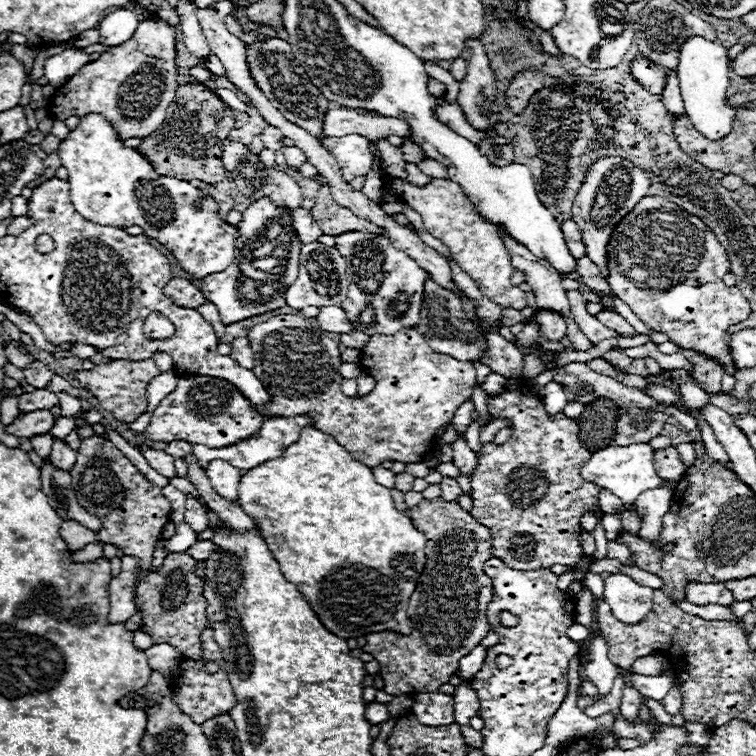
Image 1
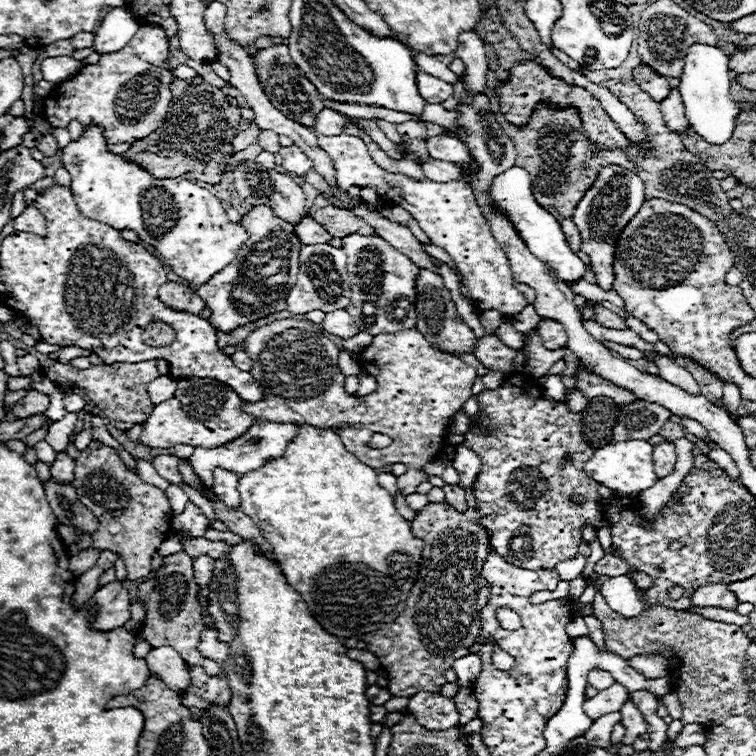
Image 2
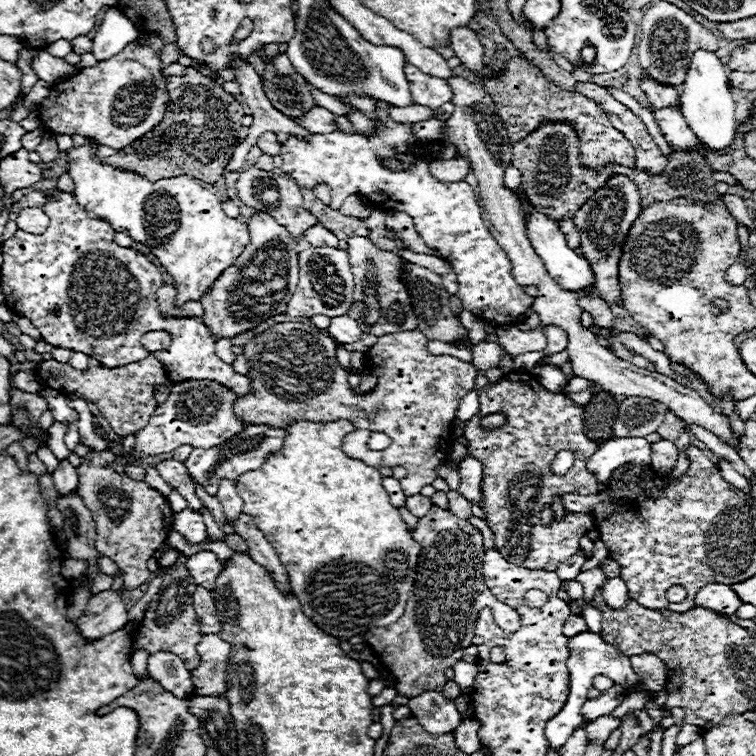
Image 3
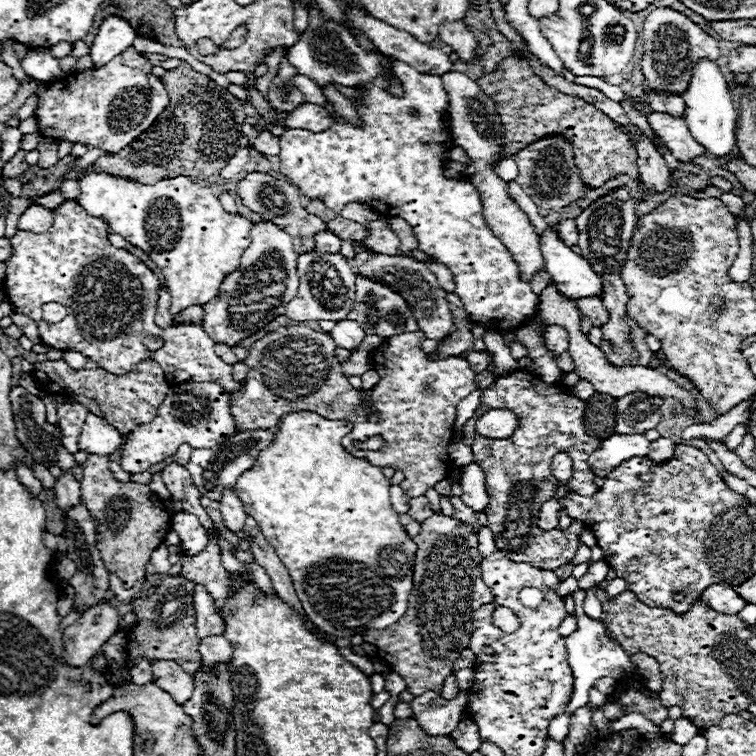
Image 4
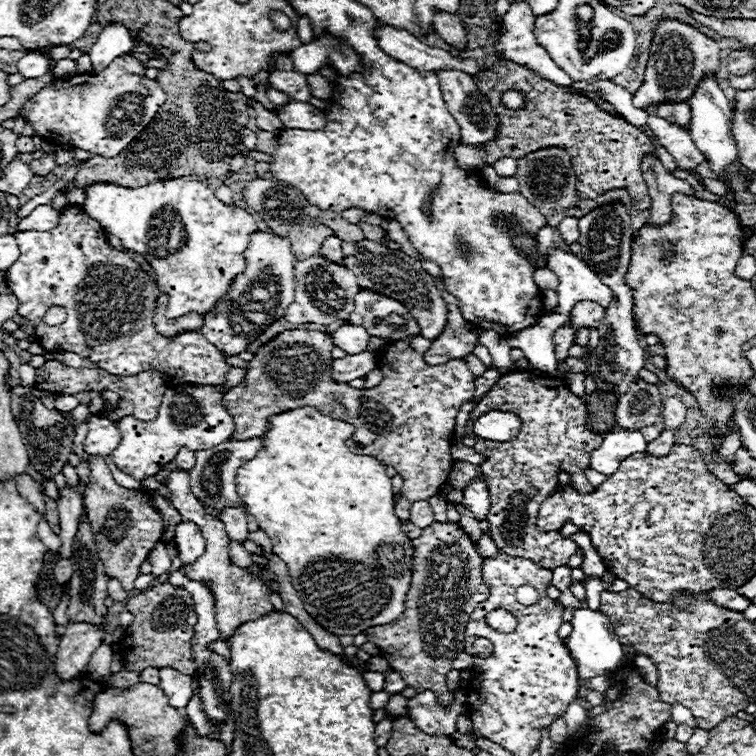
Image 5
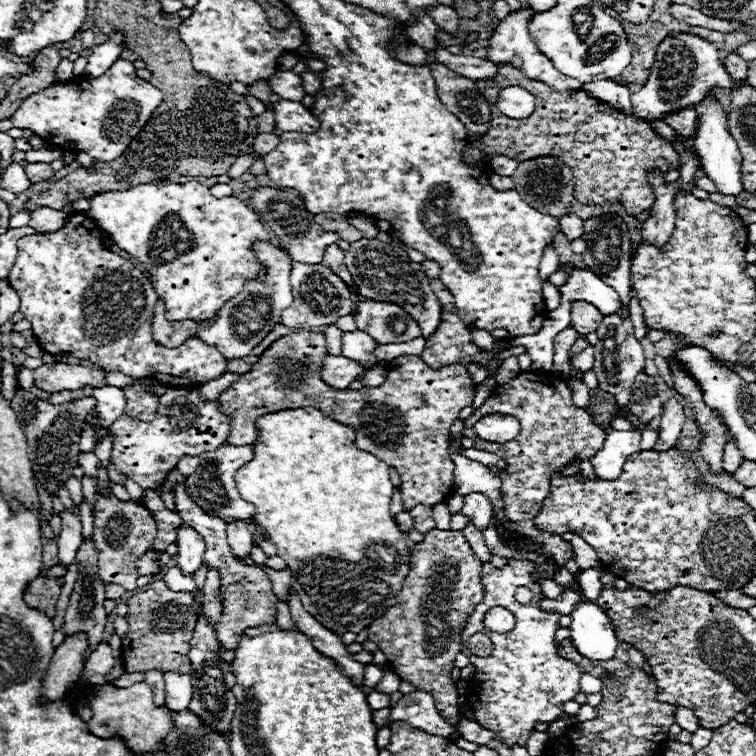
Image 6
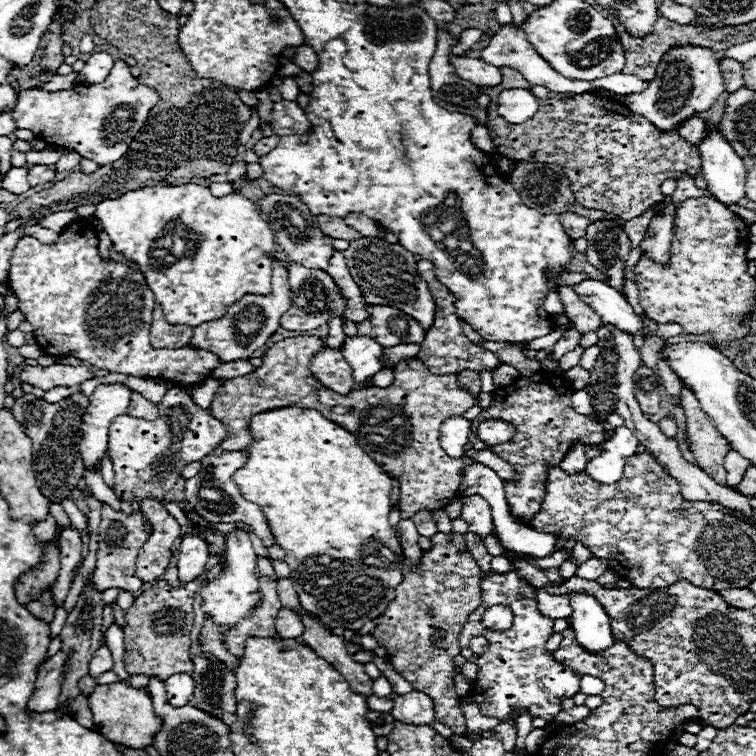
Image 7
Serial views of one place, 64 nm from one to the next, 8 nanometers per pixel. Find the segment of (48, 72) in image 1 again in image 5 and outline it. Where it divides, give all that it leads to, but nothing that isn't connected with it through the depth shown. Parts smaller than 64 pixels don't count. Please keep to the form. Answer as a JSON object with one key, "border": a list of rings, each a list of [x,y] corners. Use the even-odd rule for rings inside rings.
{"border":[[[28,54],[16,62],[16,70],[24,78],[38,78],[48,72],[48,60],[42,54]]]}

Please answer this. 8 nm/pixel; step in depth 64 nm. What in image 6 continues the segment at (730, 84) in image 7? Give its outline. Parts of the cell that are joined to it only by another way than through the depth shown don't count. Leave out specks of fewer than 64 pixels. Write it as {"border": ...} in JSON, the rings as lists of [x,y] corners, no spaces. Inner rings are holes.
{"border":[[[728,54],[728,56],[722,60],[722,64],[724,64],[724,70],[732,76],[734,82],[742,82],[742,80],[746,78],[748,62],[742,60],[740,56],[736,56],[736,54]]]}

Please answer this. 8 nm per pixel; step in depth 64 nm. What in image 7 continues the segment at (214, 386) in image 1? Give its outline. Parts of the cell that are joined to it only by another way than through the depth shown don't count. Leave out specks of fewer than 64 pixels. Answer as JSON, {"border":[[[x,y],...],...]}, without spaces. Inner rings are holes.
{"border":[[[172,388],[164,394],[164,398],[158,404],[158,418],[156,420],[144,420],[144,418],[132,418],[132,416],[116,416],[108,428],[108,456],[114,466],[114,494],[118,500],[126,502],[142,502],[144,498],[154,498],[164,502],[166,494],[172,490],[176,480],[182,474],[182,468],[190,462],[198,462],[210,452],[214,452],[220,442],[228,436],[228,430],[220,420],[216,420],[210,410],[200,410],[194,402],[192,396],[186,394],[180,388]]]}

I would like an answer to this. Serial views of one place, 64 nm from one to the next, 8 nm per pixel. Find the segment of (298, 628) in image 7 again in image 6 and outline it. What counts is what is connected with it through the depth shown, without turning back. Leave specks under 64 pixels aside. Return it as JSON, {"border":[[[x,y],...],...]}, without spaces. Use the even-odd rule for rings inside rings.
{"border":[[[279,600],[276,604],[276,609],[277,624],[282,630],[293,630],[296,628],[296,624],[291,617],[288,604]]]}

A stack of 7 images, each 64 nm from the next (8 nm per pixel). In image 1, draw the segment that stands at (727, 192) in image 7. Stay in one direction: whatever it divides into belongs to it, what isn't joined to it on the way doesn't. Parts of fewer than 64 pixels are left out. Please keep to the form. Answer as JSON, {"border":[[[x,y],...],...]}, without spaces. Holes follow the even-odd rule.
{"border":[[[694,36],[680,50],[678,80],[684,100],[684,112],[696,126],[696,130],[708,140],[722,140],[728,136],[728,132],[732,132],[732,118],[736,114],[736,108],[726,104],[726,90],[730,86],[728,72],[730,60],[726,48],[720,42],[708,42],[700,36]]]}

